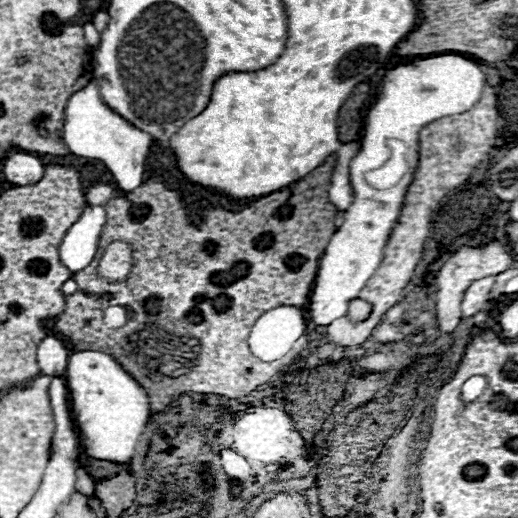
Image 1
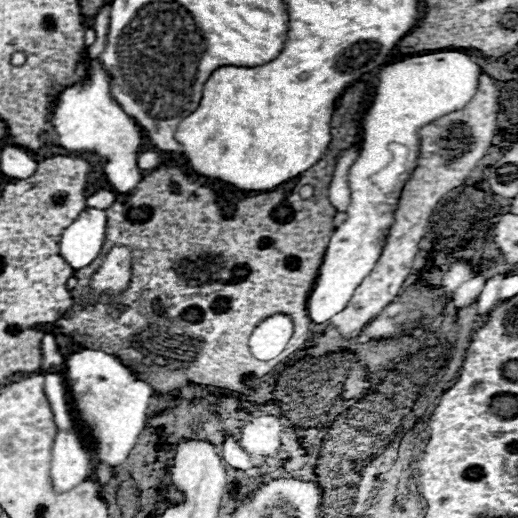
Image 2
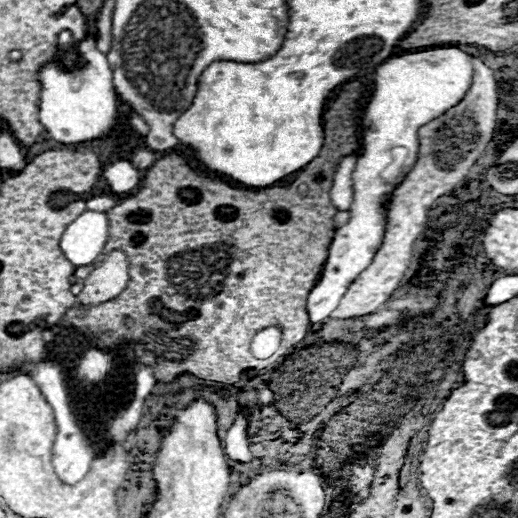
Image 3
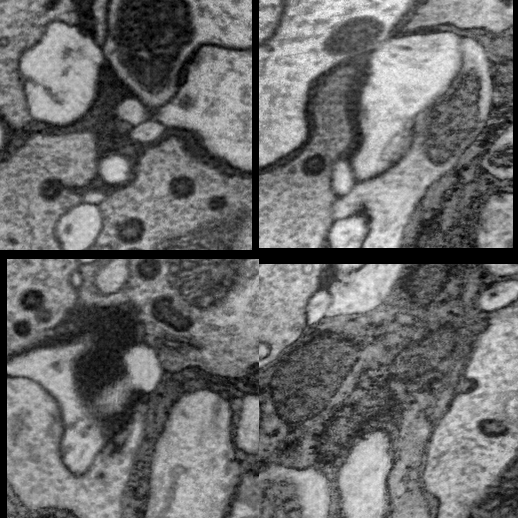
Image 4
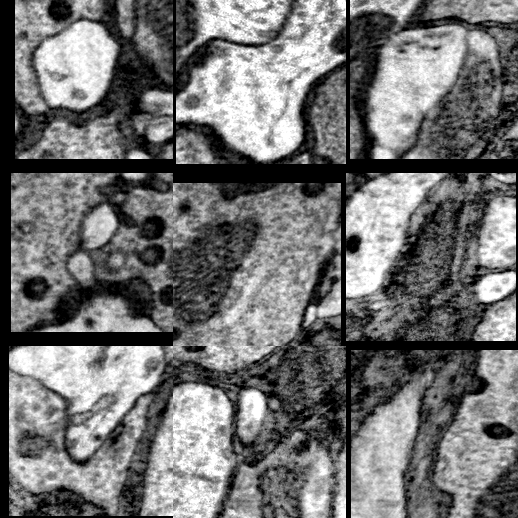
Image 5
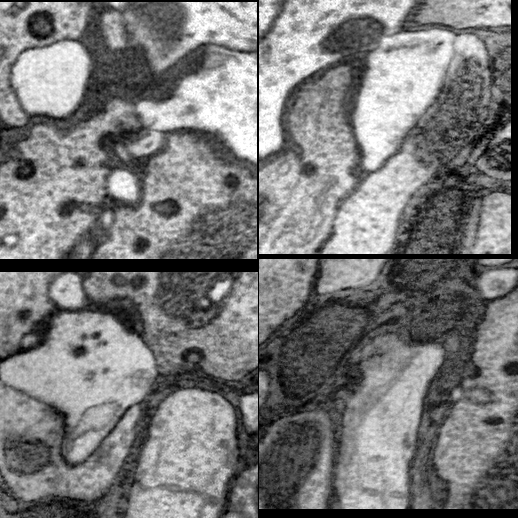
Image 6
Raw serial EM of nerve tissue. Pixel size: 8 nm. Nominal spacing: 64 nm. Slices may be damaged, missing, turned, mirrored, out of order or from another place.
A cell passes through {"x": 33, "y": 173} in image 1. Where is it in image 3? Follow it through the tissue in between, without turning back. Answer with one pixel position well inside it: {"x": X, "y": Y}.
{"x": 9, "y": 156}

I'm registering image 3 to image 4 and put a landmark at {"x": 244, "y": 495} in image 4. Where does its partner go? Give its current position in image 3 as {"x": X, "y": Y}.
{"x": 238, "y": 496}

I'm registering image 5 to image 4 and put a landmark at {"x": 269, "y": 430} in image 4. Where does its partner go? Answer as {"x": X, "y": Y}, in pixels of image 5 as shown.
{"x": 270, "y": 426}

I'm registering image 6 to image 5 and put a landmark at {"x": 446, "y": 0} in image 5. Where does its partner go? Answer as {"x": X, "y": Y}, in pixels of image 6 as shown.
{"x": 435, "y": 7}

